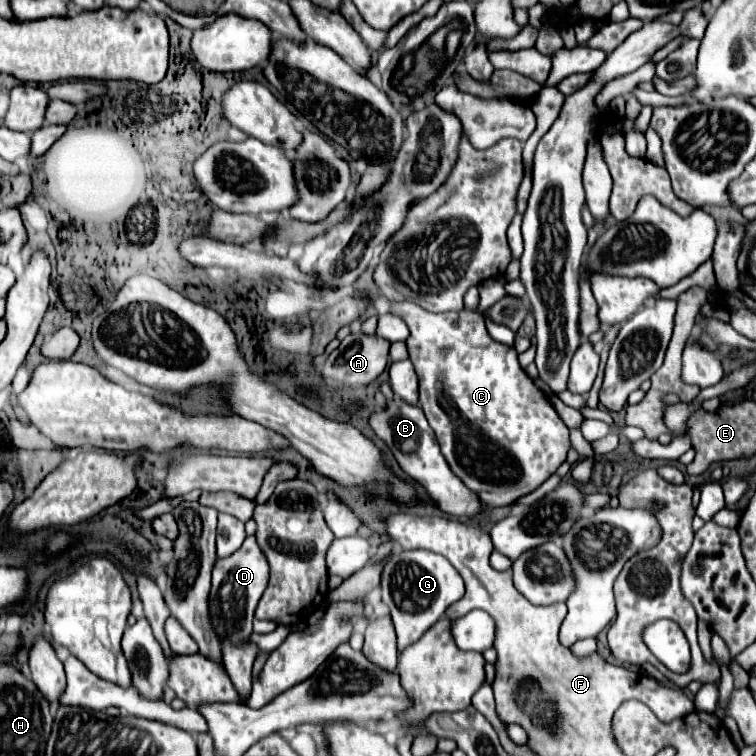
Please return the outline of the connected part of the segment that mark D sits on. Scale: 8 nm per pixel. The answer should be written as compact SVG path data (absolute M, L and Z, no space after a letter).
M255 536L245 538L243 546L229 558L219 558L213 566L213 582L209 592L209 618L215 634L221 640L221 660L235 684L239 696L249 696L251 692L251 668L257 656L257 646L249 640L253 634L253 614L259 598L263 596L269 580L267 560L255 544Z

